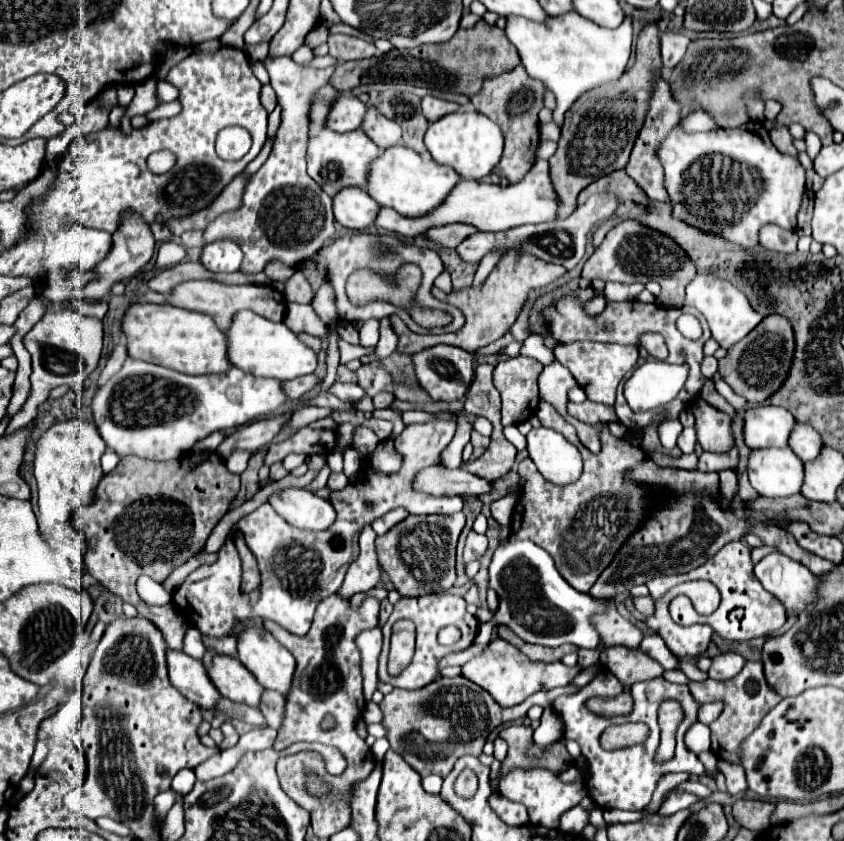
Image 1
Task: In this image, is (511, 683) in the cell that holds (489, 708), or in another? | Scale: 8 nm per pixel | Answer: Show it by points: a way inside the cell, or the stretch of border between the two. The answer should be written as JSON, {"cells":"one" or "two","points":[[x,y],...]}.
{"cells":"two","points":[[482,687],[493,696],[495,701],[501,704],[501,707],[509,708],[520,703]]}

